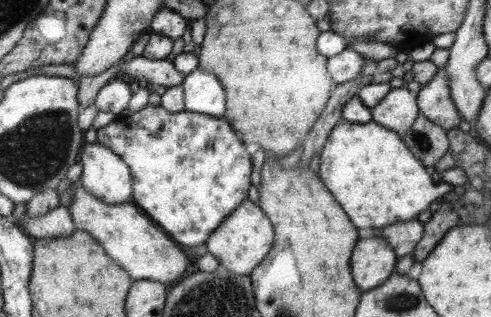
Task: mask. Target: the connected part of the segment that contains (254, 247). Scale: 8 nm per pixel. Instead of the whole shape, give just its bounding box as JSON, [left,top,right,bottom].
[207,200,274,275]

